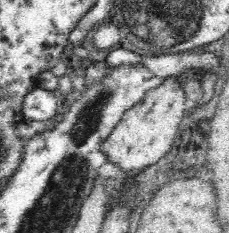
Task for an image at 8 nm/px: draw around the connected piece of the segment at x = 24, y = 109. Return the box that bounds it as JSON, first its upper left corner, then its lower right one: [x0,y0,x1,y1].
[20,87,59,121]

